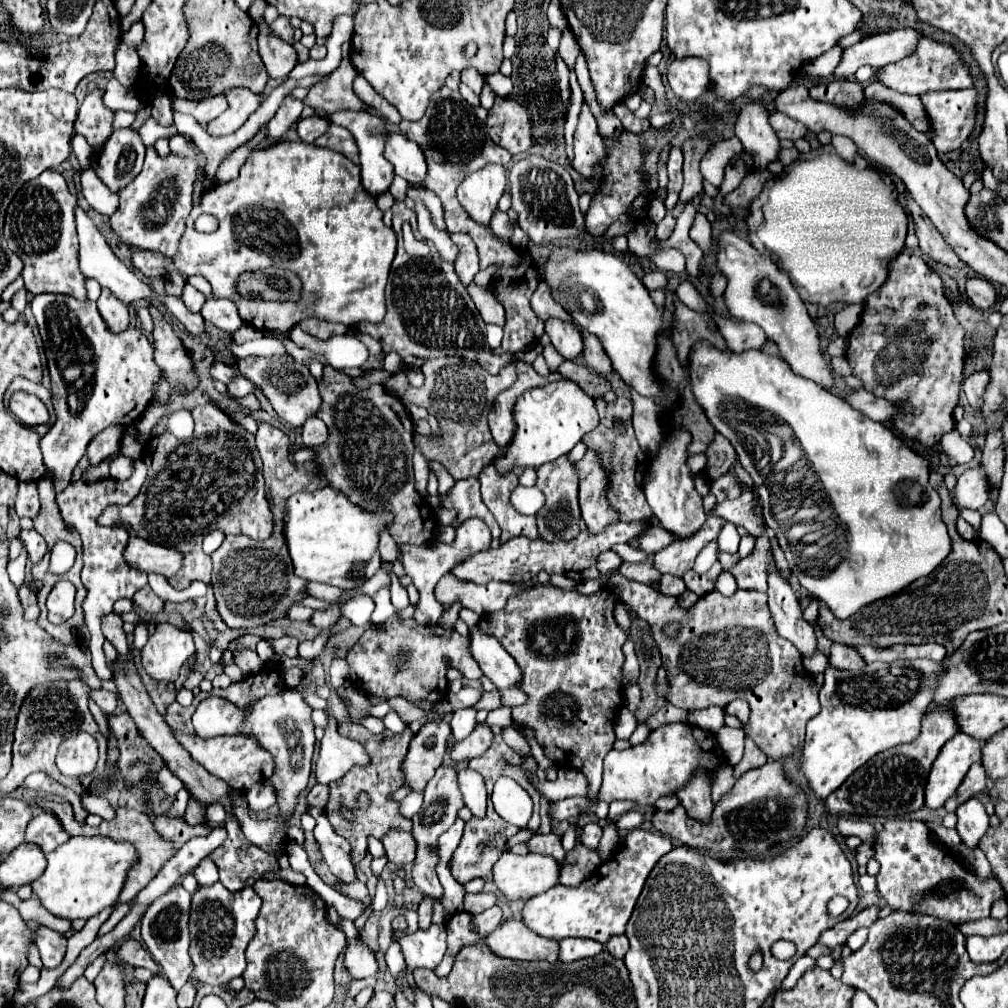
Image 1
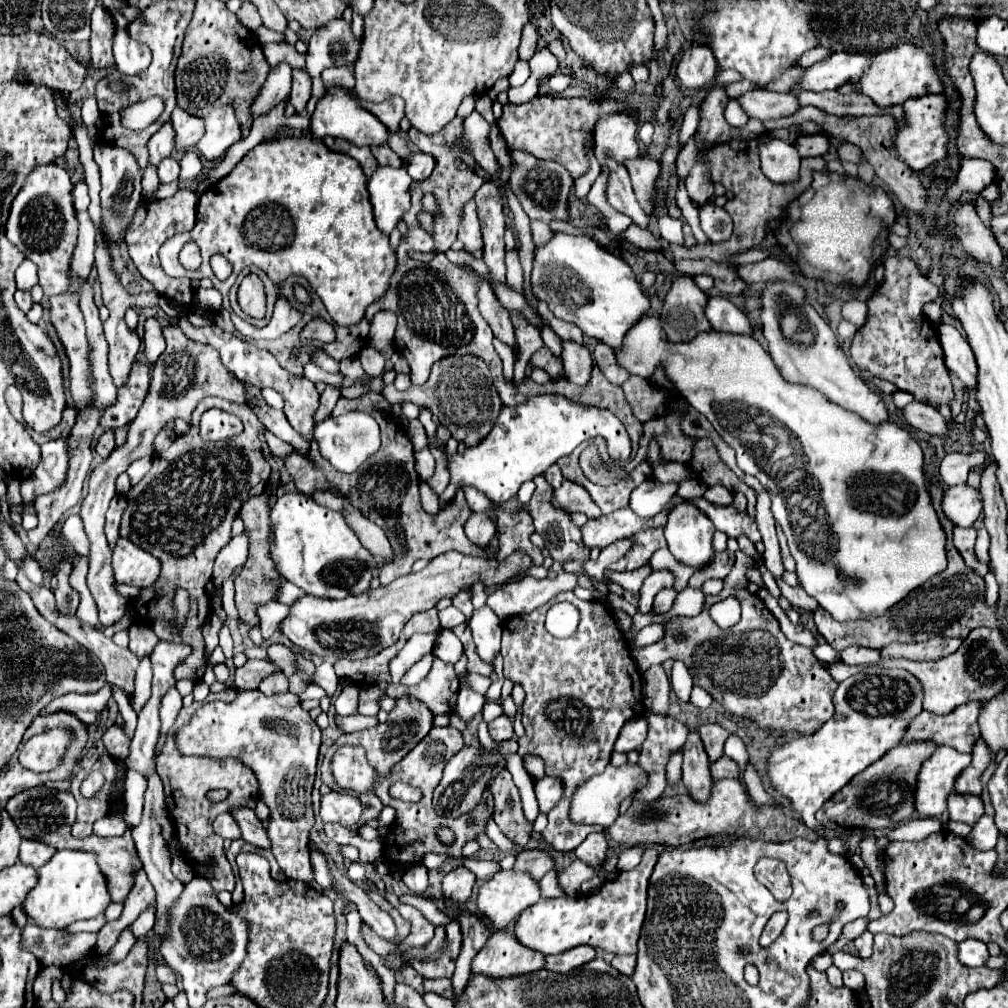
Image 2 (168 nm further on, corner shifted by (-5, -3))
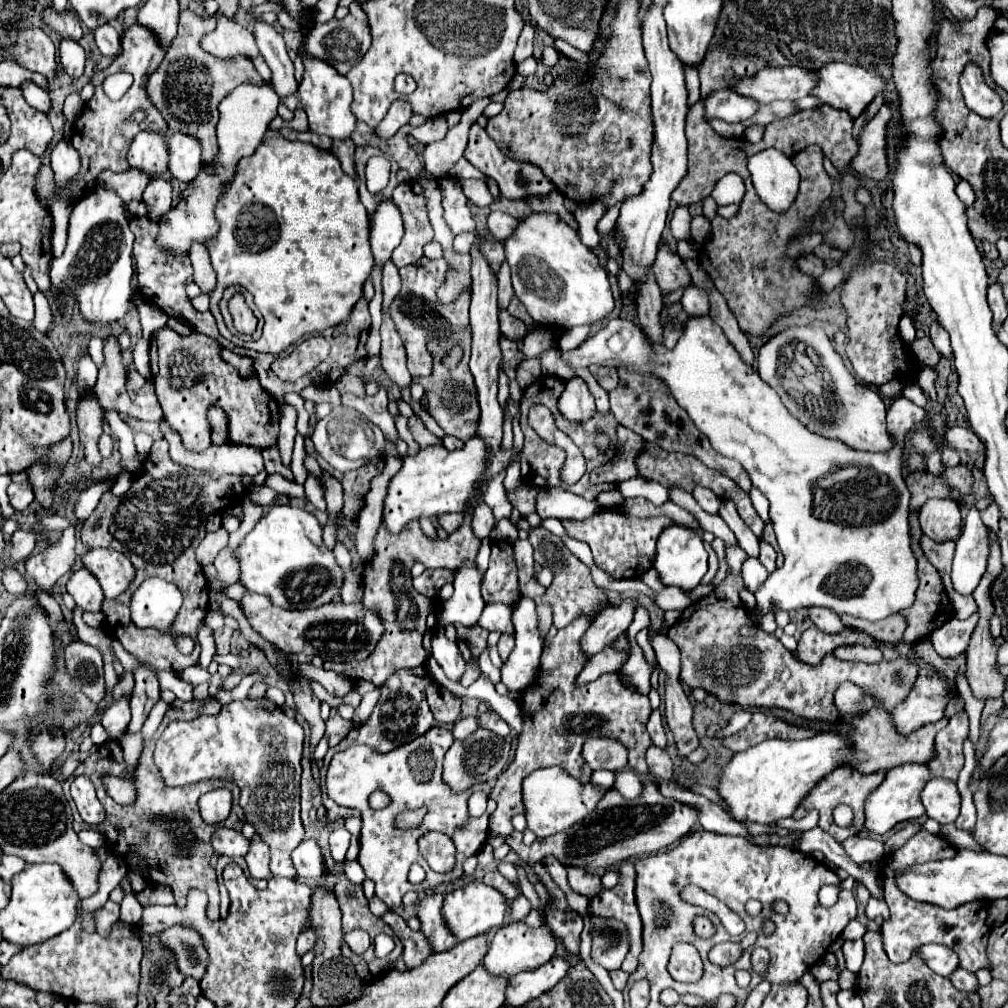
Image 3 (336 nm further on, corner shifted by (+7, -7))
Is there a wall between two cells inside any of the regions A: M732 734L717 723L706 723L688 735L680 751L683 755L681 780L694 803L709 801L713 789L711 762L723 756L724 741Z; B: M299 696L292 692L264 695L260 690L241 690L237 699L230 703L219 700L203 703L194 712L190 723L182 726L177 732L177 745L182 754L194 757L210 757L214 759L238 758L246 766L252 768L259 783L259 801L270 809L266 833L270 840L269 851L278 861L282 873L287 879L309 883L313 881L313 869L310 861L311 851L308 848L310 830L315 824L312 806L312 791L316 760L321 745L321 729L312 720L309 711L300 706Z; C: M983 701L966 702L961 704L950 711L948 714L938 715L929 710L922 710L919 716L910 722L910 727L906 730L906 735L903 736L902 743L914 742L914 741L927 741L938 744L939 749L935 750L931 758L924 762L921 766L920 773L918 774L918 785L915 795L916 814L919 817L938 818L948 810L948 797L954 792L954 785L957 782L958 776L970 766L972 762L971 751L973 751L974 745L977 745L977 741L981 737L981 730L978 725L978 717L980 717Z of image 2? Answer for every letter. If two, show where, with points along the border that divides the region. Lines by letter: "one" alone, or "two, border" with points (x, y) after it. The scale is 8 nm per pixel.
A: two, border (696, 730), (703, 748), (711, 761)
B: one
C: two, border (939, 747), (941, 745), (949, 745), (959, 751), (970, 753)

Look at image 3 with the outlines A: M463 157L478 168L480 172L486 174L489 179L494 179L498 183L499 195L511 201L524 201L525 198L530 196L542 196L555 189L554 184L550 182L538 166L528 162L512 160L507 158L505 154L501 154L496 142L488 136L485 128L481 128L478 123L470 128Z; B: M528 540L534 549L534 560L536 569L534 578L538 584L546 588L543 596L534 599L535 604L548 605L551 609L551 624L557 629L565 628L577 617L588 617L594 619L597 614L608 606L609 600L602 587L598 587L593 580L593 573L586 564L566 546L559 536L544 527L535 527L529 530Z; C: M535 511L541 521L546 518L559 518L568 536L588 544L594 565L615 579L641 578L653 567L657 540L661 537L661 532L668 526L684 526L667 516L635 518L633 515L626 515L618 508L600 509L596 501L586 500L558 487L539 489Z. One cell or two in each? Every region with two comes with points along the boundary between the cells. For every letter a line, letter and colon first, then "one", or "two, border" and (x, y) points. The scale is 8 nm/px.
A: one
B: two, border (536, 567), (544, 566), (551, 571), (552, 581), (547, 589)
C: two, border (599, 509), (580, 520), (564, 519), (562, 521)

